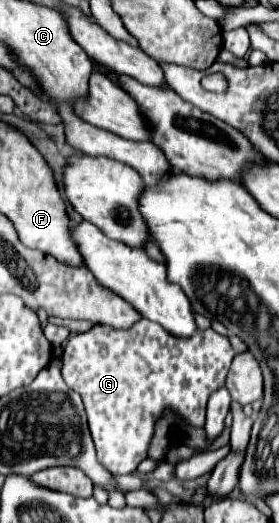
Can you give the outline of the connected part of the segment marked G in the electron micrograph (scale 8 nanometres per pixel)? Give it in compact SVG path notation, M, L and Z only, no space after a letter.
M142 318L128 330L98 324L88 332L70 336L64 348L62 376L66 384L74 392L78 392L84 400L88 426L98 452L98 462L116 476L116 474L132 474L136 466L146 458L146 450L154 434L154 424L166 408L180 412L192 426L204 426L206 402L212 392L224 386L232 358L234 354L228 338L216 334L210 328L196 330L190 338L180 340L178 336L164 332L160 324L152 324L150 320Z

